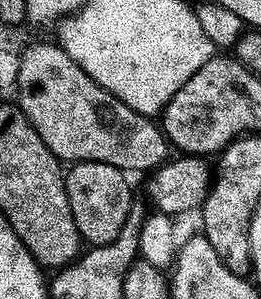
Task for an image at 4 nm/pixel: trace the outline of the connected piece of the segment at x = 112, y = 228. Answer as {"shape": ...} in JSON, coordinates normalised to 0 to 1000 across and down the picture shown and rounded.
{"shape":[[[368,538],[284,545],[272,562],[272,572],[264,562],[249,575],[245,595],[261,686],[276,699],[303,786],[333,816],[364,826],[437,813],[452,799],[460,766],[475,766],[506,689],[498,625],[483,615],[487,589],[452,559]]]}

